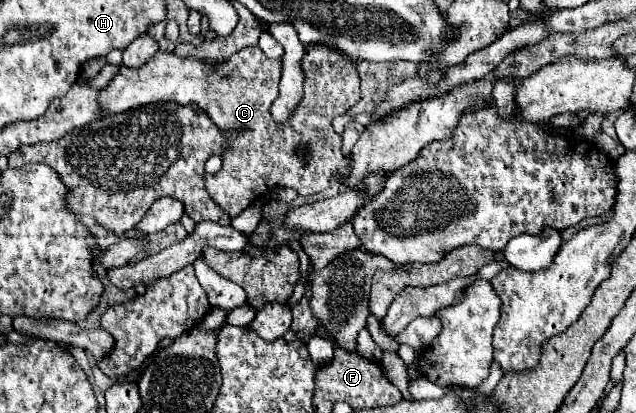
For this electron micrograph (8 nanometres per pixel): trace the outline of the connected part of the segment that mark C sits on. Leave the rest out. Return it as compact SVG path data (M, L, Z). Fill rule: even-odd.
M313 45L305 47L303 71L303 97L285 123L275 123L271 117L271 105L279 95L281 61L267 59L259 47L245 47L217 67L209 67L199 59L179 59L173 53L155 53L141 67L121 65L111 83L99 93L99 107L103 115L109 115L161 101L197 103L227 139L227 151L221 155L223 165L215 175L205 173L205 189L233 219L275 187L291 187L309 197L327 189L333 173L339 181L347 177L349 159L341 155L341 135L335 133L331 121L359 101L357 69L335 49ZM299 143L311 145L307 161L297 155Z

